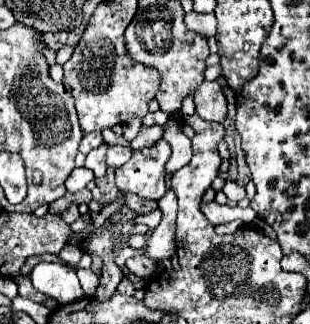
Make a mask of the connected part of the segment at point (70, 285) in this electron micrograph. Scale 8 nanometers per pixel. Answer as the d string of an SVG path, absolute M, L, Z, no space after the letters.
M38 263L32 269L30 279L40 293L56 299L60 305L68 305L86 297L76 271L62 263Z

